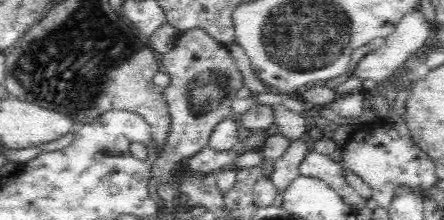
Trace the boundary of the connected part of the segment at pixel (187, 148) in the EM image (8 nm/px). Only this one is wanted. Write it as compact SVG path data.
M202 28L180 32L174 48L168 54L158 56L158 60L172 82L162 90L172 120L168 140L152 166L152 180L156 178L160 184L168 184L172 182L172 170L178 162L196 156L208 146L214 128L232 112L232 100L236 98L236 92L244 88L244 78L238 64L232 60L230 50L210 38Z

